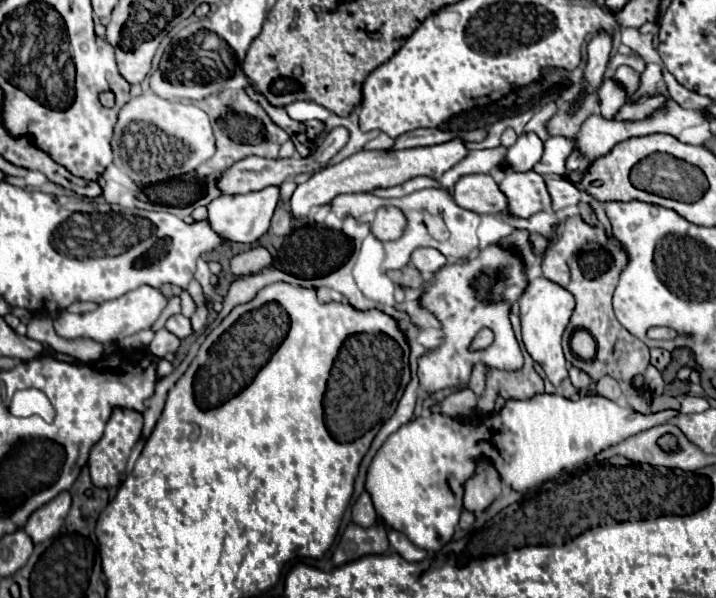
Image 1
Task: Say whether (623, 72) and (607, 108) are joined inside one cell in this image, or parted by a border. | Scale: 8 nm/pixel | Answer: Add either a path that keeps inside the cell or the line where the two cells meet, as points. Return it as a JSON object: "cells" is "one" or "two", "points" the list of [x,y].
{"cells":"two","points":[[612,74],[613,80],[617,81],[618,85],[624,86],[625,90],[628,90],[629,94],[633,96]]}

